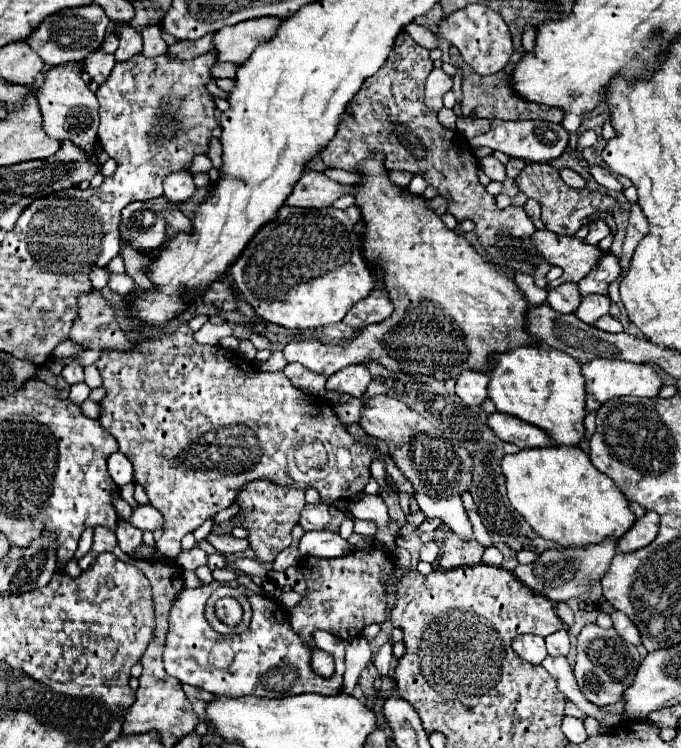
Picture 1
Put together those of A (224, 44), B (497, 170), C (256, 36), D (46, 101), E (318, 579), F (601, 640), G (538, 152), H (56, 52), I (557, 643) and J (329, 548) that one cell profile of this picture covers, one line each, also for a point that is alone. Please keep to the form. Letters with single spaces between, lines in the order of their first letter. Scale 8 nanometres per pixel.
A C
B
D
E
F
G
H
I
J

